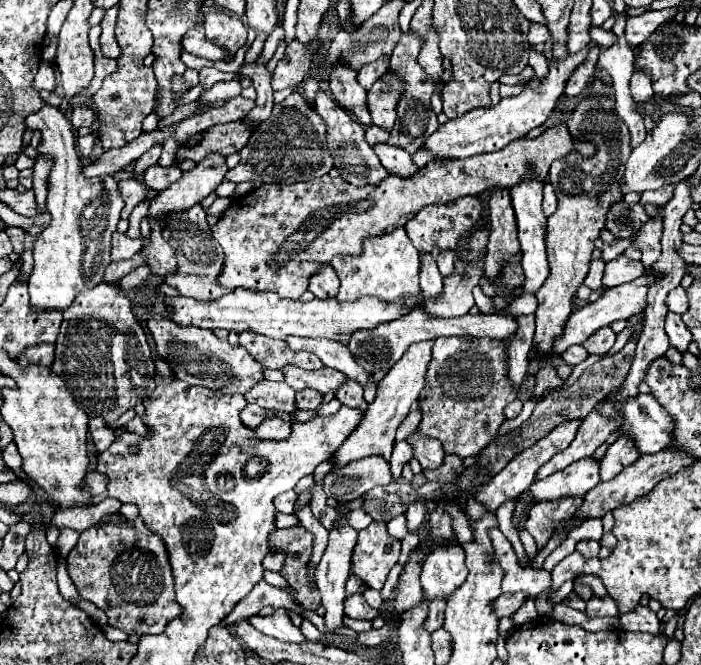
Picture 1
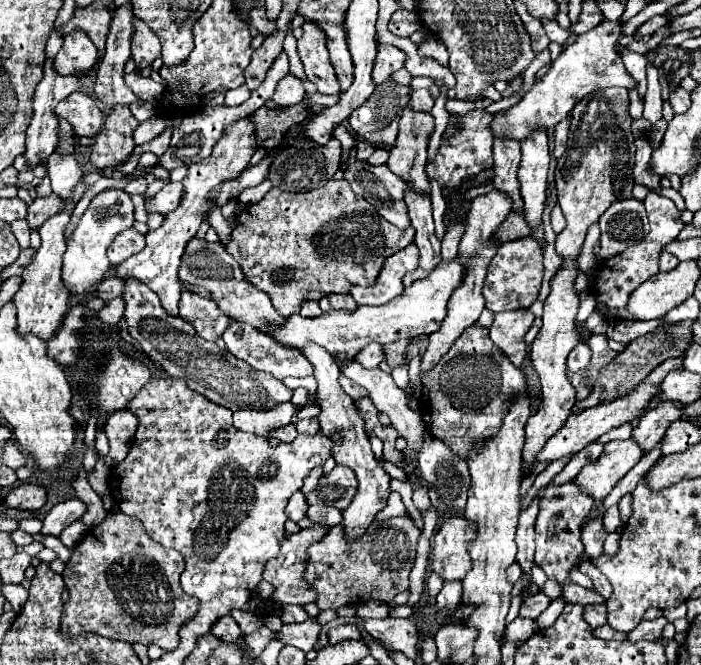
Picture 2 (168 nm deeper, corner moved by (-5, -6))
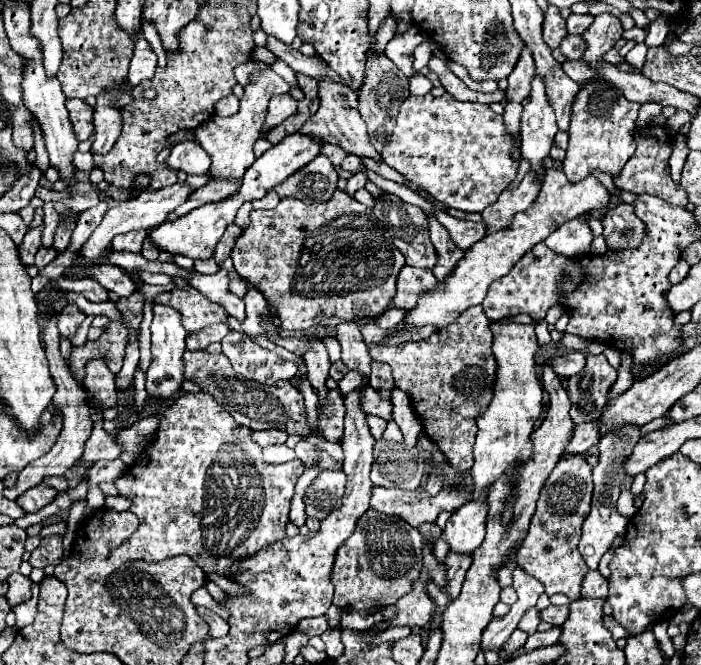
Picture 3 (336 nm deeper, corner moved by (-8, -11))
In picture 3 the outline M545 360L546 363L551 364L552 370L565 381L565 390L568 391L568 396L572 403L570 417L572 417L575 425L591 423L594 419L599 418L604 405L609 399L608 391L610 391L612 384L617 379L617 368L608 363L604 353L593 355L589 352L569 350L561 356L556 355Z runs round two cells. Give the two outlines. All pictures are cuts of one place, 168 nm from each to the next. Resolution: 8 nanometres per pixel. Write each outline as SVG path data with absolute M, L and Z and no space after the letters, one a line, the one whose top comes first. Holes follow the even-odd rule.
M566 351L561 356L553 356L545 359L546 363L551 364L552 370L566 382L572 375L580 373L584 369L587 361L587 353L584 351Z
M587 352L584 369L565 382L565 390L572 403L570 417L575 425L591 423L599 418L609 399L608 391L617 379L616 371L604 353L593 355Z

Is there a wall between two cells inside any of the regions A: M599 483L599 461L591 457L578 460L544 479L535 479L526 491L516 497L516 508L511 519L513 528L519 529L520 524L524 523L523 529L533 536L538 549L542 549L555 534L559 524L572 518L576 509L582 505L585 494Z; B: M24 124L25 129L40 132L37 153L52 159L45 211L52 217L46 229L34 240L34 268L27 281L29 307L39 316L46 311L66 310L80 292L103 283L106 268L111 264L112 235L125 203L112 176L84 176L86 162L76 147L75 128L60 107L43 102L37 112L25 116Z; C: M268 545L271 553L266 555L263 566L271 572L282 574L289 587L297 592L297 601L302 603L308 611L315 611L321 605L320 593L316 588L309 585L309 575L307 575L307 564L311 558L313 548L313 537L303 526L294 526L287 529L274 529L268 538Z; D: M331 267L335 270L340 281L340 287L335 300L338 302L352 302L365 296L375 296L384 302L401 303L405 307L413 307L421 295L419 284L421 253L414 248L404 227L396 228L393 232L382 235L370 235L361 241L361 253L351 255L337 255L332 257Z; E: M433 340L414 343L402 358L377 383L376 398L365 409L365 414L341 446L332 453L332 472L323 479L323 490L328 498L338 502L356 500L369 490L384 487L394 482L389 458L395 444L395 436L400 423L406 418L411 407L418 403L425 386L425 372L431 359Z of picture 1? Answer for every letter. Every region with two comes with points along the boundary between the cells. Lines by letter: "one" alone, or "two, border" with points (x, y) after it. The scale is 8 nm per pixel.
A: two, border (582, 497), (567, 495), (558, 499), (540, 501), (529, 510), (524, 523)
B: one
C: two, border (271, 553), (280, 552), (283, 555), (280, 572)
D: one
E: two, border (388, 459), (381, 454), (372, 454), (346, 463), (337, 470), (332, 471)

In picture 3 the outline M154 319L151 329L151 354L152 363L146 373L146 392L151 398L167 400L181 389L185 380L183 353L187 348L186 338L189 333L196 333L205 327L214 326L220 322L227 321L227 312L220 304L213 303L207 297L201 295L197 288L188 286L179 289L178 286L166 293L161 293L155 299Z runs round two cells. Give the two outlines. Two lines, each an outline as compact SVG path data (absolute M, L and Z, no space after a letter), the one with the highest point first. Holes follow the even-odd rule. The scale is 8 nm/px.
M176 286L158 295L155 303L163 303L164 306L177 309L181 314L182 325L187 334L200 332L205 327L227 321L226 310L220 304L213 303L201 295L194 286L184 289Z
M163 303L154 304L154 319L152 319L151 329L151 354L152 363L146 373L146 392L151 398L161 398L167 400L181 389L181 384L185 380L183 353L187 348L187 332L182 325L181 314L174 307L164 306Z

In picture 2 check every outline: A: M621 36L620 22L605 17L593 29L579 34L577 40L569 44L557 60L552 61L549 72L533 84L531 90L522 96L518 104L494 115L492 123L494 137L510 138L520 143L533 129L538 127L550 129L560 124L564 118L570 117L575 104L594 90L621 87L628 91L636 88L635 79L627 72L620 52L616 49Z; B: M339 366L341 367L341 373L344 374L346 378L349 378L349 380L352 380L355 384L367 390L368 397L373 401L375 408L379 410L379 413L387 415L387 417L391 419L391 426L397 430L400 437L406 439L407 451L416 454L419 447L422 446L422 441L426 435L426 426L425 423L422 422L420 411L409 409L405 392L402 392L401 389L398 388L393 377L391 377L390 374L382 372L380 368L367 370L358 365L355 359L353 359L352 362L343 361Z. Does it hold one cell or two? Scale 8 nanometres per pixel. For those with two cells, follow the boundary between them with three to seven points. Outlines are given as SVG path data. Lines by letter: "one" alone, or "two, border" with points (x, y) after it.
A: one
B: one

